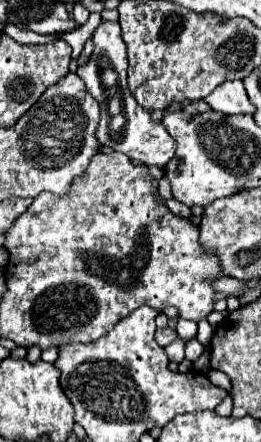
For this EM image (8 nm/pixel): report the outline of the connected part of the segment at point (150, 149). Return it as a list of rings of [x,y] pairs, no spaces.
[[[101,21],[101,25],[93,33],[93,55],[89,63],[77,69],[79,77],[85,81],[89,93],[101,105],[101,121],[97,127],[97,139],[101,145],[111,147],[113,151],[125,153],[131,161],[141,161],[143,165],[165,167],[175,153],[175,139],[165,131],[161,123],[153,123],[149,111],[141,109],[127,89],[127,53],[125,43],[121,39],[119,23]]]

